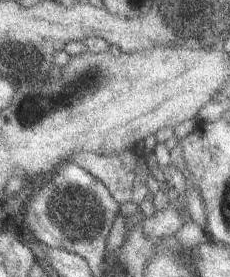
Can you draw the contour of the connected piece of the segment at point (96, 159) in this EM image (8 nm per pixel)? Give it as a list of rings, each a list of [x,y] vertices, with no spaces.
[[[134,150],[121,151],[116,155],[80,151],[72,155],[72,161],[104,183],[119,205],[131,201],[138,167],[138,157]]]

